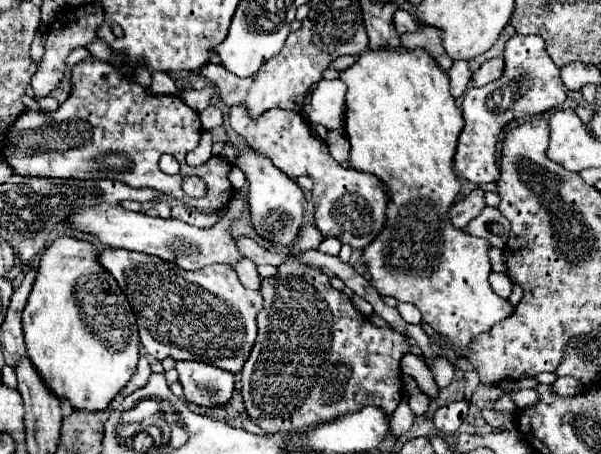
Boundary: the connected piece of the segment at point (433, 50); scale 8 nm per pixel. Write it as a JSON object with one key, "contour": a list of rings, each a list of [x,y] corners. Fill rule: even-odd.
{"contour":[[[418,27],[418,31],[414,33],[404,33],[400,35],[400,41],[402,41],[402,47],[404,49],[424,49],[428,51],[434,61],[440,65],[442,71],[448,71],[452,67],[452,59],[446,55],[444,47],[442,47],[442,31],[436,31],[436,27]]]}

